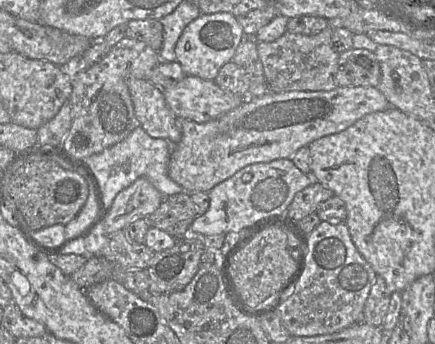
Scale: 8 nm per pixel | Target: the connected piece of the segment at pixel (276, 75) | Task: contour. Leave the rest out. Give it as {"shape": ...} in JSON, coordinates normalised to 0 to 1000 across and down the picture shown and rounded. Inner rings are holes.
{"shape":[[[761,67],[733,99],[708,105],[657,93],[630,122],[591,122],[593,163],[605,186],[607,227],[623,267],[761,265],[775,256],[770,215],[779,154],[763,137],[772,67]]]}

